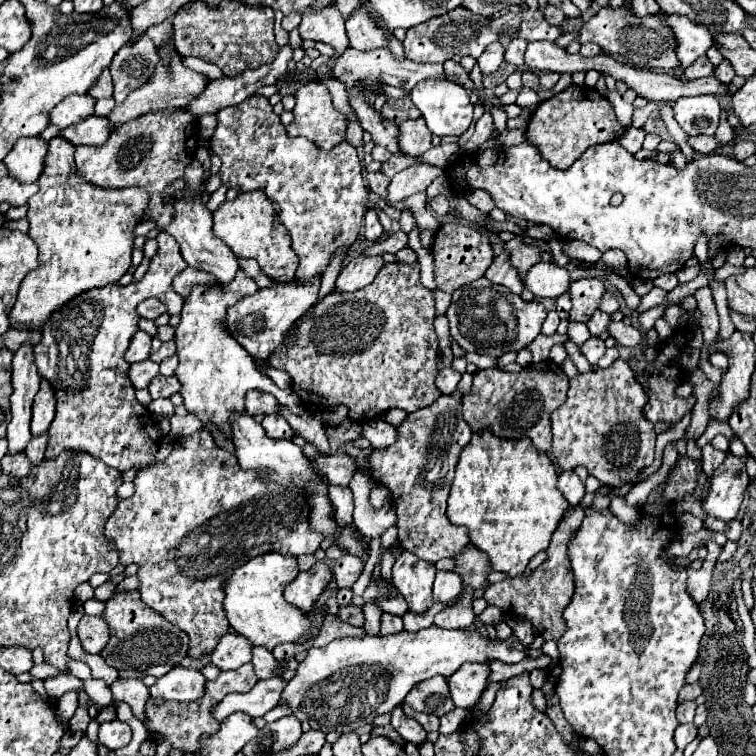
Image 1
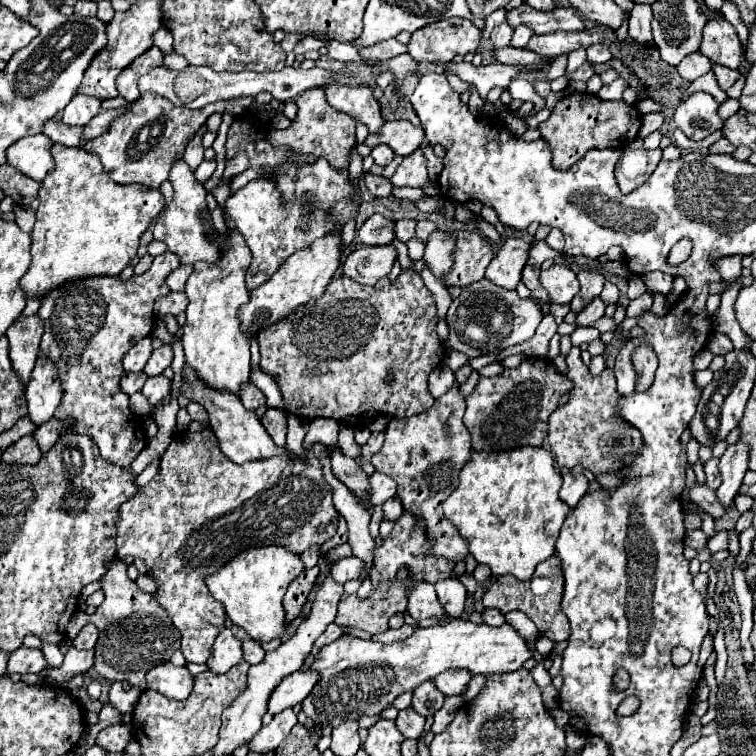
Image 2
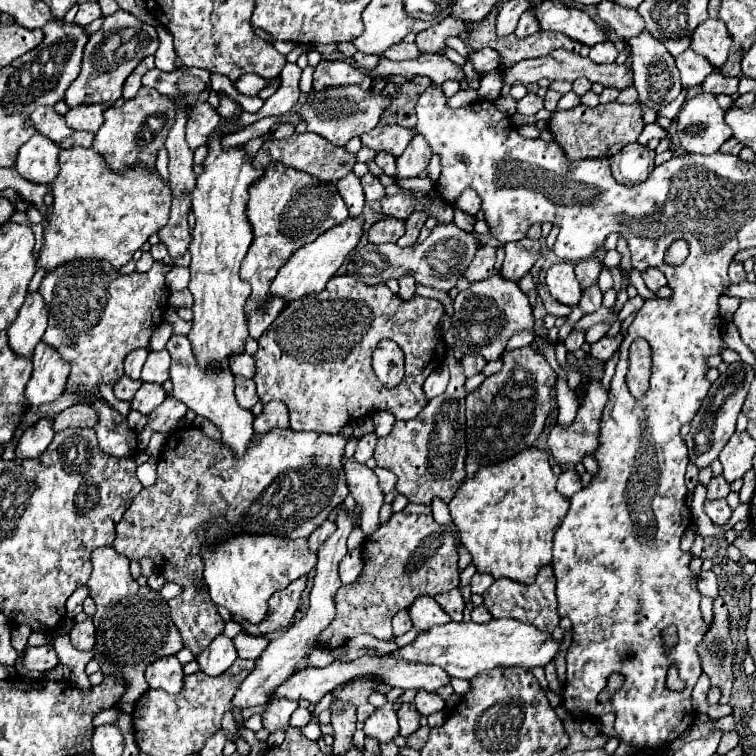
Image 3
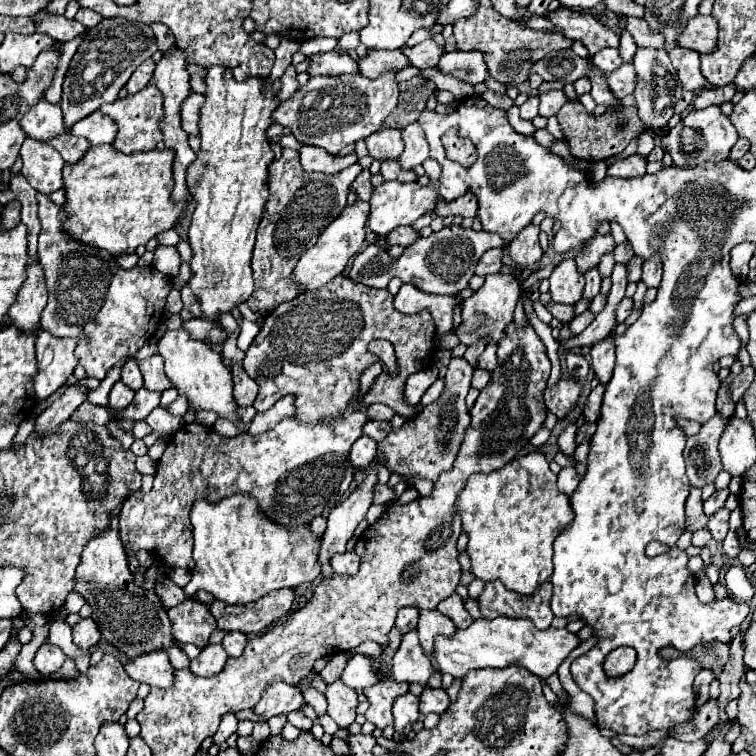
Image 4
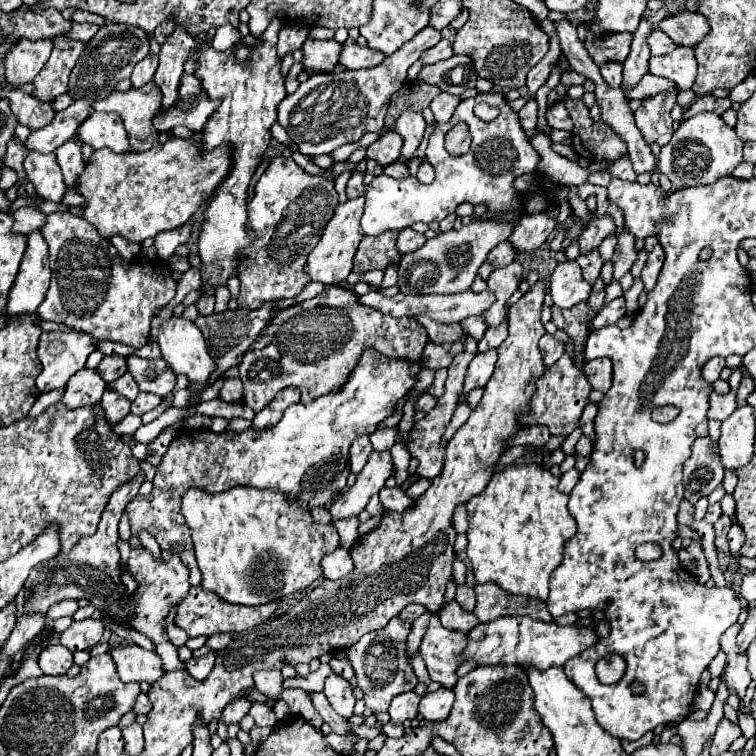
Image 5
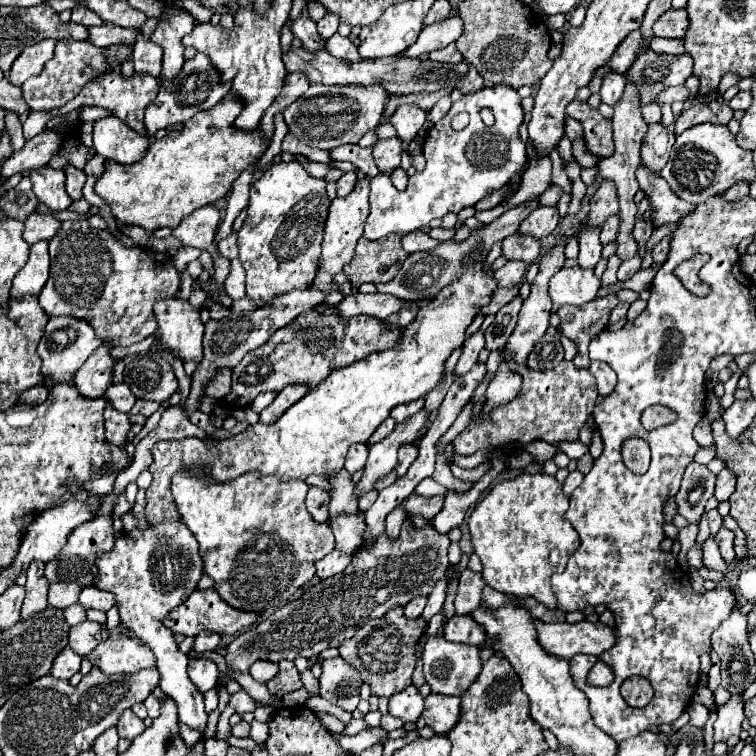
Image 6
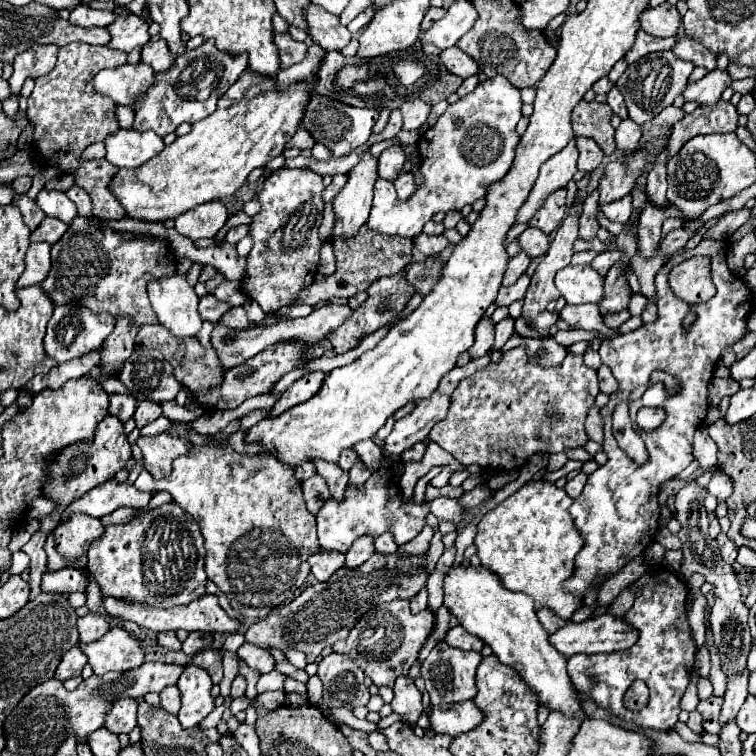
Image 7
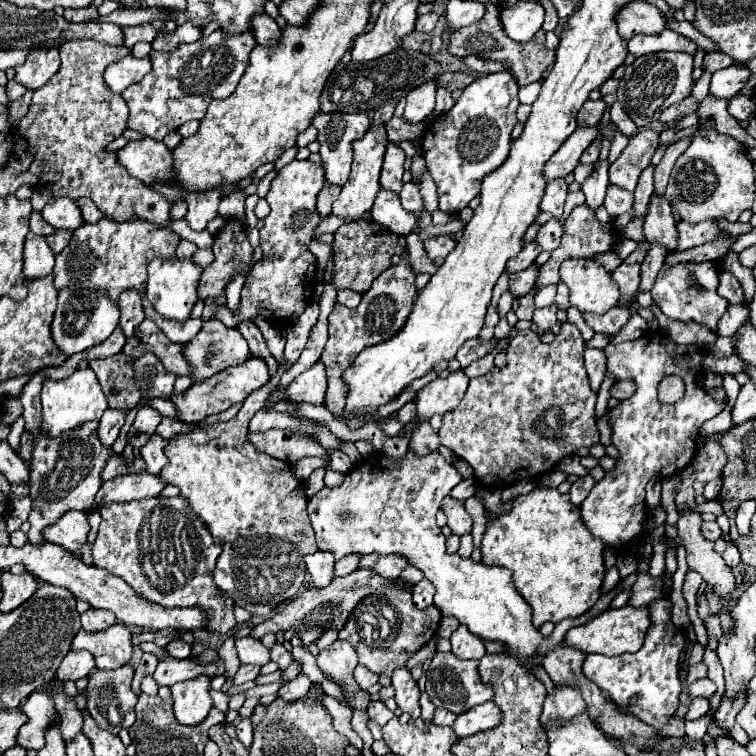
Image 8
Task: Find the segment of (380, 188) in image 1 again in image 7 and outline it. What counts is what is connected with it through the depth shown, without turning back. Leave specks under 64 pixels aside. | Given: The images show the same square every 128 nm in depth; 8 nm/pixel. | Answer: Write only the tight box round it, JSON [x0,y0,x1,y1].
[322,174,346,202]

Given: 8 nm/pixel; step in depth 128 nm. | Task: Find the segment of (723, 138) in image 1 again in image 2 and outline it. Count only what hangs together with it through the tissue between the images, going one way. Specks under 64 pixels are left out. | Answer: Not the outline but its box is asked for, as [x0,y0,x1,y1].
[718,100,738,122]

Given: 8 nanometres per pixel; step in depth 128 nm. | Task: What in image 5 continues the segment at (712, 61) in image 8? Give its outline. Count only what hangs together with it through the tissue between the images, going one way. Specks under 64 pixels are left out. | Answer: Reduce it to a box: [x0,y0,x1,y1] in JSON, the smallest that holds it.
[646,28,676,56]

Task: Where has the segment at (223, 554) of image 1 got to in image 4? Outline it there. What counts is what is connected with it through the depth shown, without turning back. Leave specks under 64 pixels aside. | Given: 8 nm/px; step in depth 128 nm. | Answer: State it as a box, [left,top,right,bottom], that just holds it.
[118,406,368,648]

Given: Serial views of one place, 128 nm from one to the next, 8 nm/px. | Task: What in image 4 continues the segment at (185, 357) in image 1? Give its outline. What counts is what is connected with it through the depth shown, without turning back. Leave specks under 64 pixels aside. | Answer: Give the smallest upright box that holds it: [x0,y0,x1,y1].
[186,66,280,326]

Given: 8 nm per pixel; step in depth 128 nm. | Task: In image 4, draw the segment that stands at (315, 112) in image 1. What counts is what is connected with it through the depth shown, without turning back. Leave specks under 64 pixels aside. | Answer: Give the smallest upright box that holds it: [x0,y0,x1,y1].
[300,146,356,174]

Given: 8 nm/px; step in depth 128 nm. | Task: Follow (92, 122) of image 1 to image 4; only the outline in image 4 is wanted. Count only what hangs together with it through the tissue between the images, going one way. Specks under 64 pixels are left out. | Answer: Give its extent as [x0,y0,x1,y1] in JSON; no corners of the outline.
[20,100,66,140]

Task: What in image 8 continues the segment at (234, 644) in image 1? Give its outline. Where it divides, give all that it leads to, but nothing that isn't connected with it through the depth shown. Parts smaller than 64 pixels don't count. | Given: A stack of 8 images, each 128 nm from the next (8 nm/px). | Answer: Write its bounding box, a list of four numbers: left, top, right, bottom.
[170,676,214,726]

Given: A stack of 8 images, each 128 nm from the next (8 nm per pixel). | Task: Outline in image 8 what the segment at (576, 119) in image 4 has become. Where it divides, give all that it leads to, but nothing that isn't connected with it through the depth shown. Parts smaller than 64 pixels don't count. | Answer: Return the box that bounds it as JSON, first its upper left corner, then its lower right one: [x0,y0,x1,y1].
[578,100,606,128]

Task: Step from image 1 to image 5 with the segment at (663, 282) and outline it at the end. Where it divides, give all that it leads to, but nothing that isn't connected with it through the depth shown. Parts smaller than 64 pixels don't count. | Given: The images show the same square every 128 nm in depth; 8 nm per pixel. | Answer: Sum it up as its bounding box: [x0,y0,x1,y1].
[642,244,664,292]

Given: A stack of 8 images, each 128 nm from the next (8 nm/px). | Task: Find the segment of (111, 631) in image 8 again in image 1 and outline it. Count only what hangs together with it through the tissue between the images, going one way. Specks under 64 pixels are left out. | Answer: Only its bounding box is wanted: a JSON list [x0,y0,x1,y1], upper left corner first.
[150,666,206,702]

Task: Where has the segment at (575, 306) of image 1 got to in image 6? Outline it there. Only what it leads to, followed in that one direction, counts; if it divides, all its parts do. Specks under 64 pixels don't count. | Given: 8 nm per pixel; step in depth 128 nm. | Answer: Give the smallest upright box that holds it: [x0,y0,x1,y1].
[588,180,618,228]

